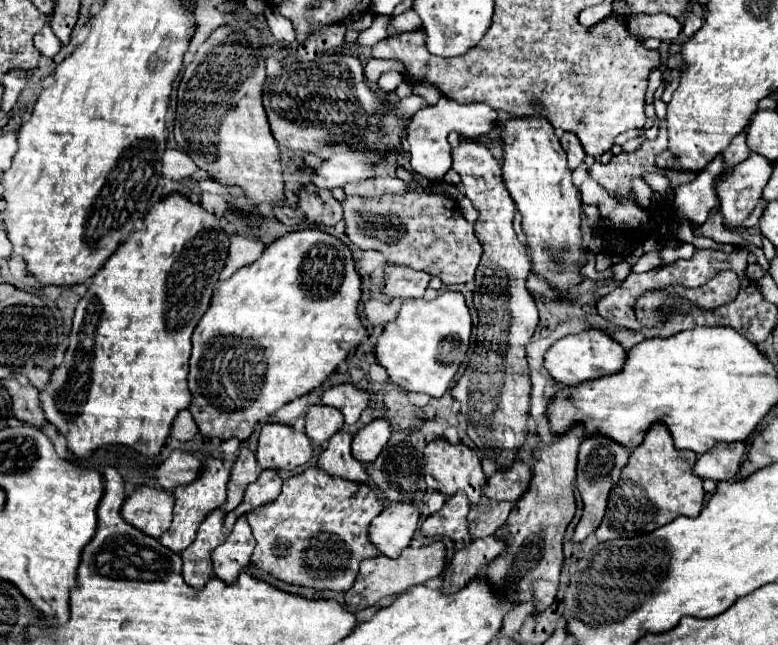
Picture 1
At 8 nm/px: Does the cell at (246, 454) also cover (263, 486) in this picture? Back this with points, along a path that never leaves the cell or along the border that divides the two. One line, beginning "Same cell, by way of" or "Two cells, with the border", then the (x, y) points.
Two cells, with the border (226, 513), (231, 513), (241, 505), (246, 489), (249, 487), (249, 484), (257, 480), (261, 470)

